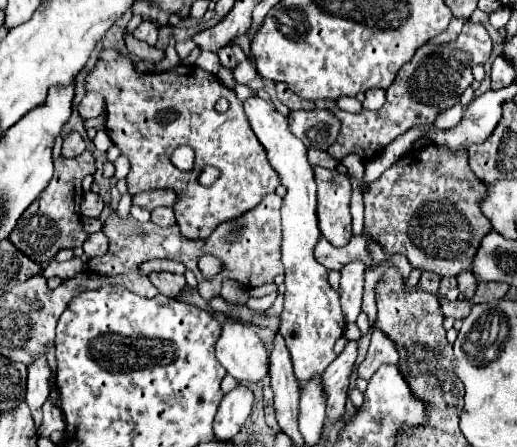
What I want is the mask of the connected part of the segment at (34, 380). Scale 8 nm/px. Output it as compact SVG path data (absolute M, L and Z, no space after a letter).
M40 357L36 363L32 363L28 367L28 391L26 391L26 405L32 411L32 419L34 425L40 427L42 425L42 403L48 399L50 395L50 387L48 387L48 377L50 377L50 369L46 365L46 357Z

